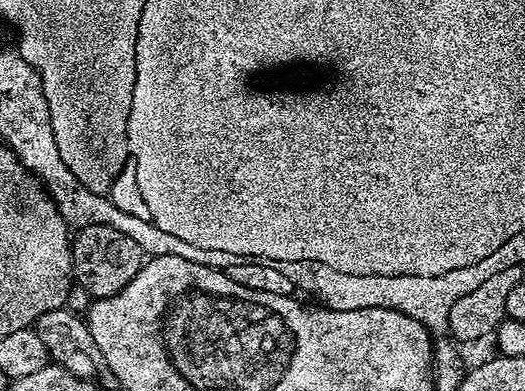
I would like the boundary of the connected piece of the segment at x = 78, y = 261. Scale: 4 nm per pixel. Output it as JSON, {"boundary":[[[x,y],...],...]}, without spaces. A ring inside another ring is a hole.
{"boundary":[[[84,224],[72,236],[70,256],[74,259],[73,283],[78,284],[94,300],[116,294],[136,278],[144,263],[144,248],[127,234],[108,225]]]}

